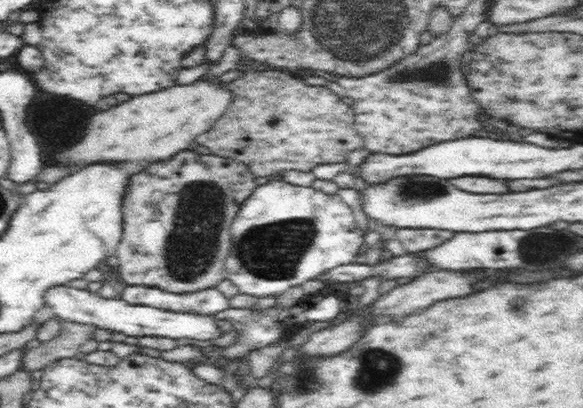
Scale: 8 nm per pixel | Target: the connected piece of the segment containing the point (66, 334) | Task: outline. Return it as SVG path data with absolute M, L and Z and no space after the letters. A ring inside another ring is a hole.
M56 319L60 332L52 340L40 343L38 347L26 349L21 368L31 372L44 369L52 361L72 358L78 354L80 346L88 342L98 330L98 326L92 324Z

